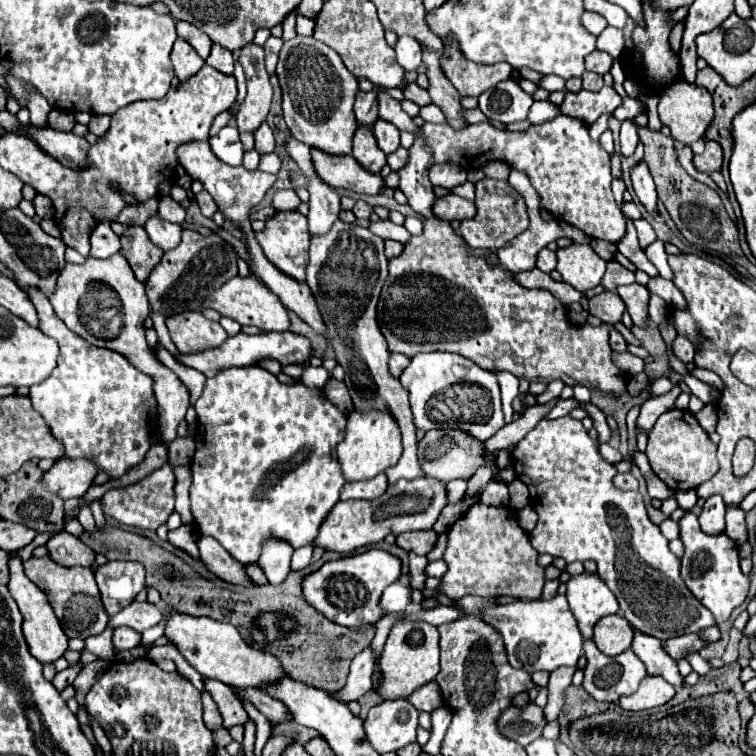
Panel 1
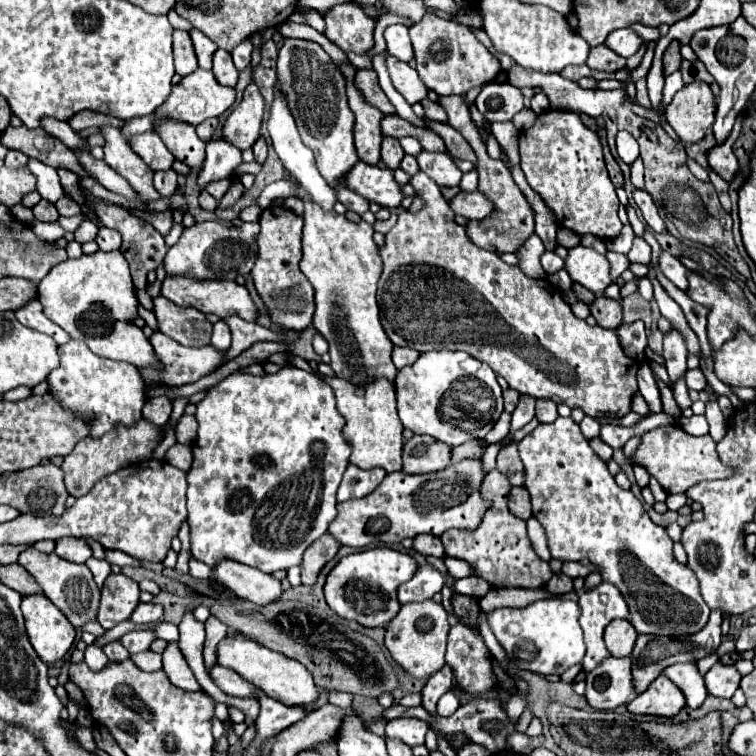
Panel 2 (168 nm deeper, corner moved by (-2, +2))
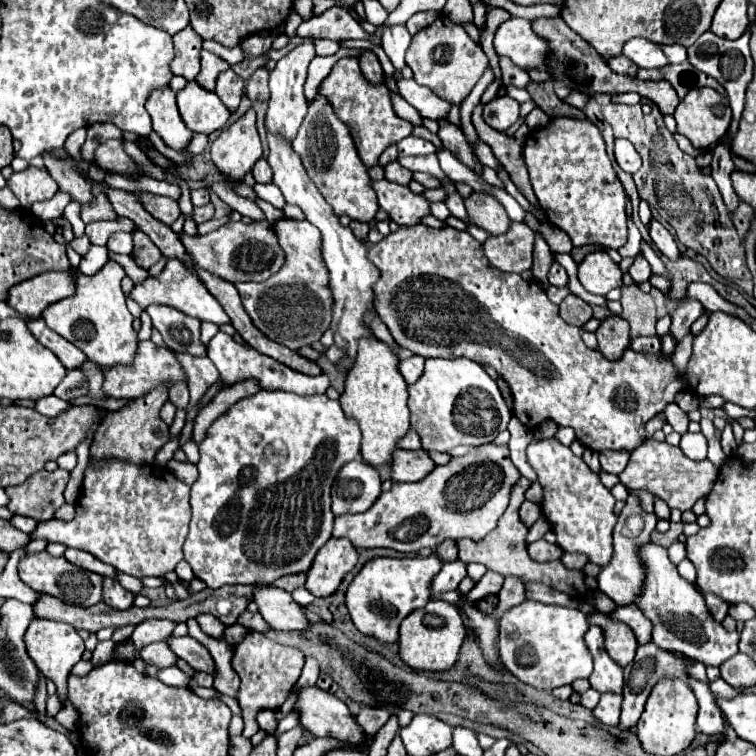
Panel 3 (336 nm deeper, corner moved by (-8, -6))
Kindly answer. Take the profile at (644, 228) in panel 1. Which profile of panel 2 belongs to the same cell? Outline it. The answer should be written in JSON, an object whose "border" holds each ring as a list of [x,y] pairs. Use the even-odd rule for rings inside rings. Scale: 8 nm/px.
{"border":[[[636,237],[634,245],[632,245],[630,253],[628,253],[628,259],[636,261],[636,263],[650,263],[650,257],[652,257],[650,245],[642,237]]]}

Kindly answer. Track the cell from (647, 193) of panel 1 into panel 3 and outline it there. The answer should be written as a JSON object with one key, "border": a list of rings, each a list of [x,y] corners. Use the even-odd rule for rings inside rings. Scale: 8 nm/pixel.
{"border":[[[650,221],[650,237],[652,237],[652,243],[654,247],[664,255],[668,257],[670,261],[676,261],[680,259],[680,251],[678,251],[678,245],[674,241],[674,237],[668,233],[666,227],[662,227],[658,221]]]}

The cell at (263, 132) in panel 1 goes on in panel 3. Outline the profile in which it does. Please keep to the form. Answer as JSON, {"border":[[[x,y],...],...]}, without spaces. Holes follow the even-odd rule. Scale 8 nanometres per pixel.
{"border":[[[260,159],[260,161],[254,165],[252,175],[254,175],[256,183],[270,183],[270,181],[272,181],[272,169],[268,167],[268,161],[266,161],[266,159]]]}

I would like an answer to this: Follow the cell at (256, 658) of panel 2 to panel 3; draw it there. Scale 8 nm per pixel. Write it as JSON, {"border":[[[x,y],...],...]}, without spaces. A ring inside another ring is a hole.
{"border":[[[318,687],[302,689],[296,709],[300,713],[300,723],[316,737],[350,741],[350,745],[360,745],[360,737],[366,737],[346,703]]]}

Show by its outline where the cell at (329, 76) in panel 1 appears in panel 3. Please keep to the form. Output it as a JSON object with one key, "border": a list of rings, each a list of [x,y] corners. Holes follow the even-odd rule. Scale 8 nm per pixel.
{"border":[[[316,97],[316,101],[308,105],[308,115],[296,139],[292,141],[292,147],[300,155],[310,181],[318,187],[318,191],[338,217],[348,215],[350,219],[362,223],[370,223],[374,219],[378,211],[378,201],[370,185],[368,167],[360,161],[354,141],[348,133],[348,127],[336,117],[336,113],[332,111],[324,97]]]}

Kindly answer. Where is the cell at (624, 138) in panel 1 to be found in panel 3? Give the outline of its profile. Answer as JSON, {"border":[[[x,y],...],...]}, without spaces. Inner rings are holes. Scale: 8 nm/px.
{"border":[[[616,139],[614,141],[614,157],[616,163],[626,171],[626,173],[636,173],[642,165],[640,155],[636,153],[634,145],[628,139]]]}

